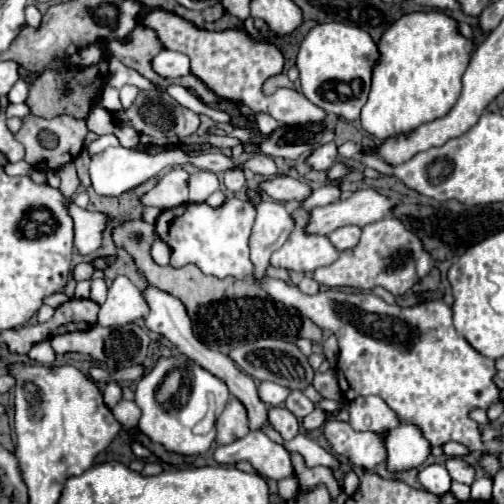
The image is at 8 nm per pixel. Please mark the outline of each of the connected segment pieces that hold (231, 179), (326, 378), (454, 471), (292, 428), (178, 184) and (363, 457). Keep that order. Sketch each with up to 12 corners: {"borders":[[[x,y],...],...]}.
{"borders":[[[241,170],[223,176],[225,192],[235,194],[245,186]],[[333,370],[315,374],[313,386],[323,398],[339,400],[341,390]],[[449,458],[445,468],[455,482],[471,486],[475,468],[463,458]],[[285,406],[269,408],[269,422],[285,440],[299,434],[299,420]],[[173,168],[141,200],[159,210],[187,204],[189,174]],[[347,422],[323,426],[327,444],[353,466],[371,470],[385,460],[381,438]]]}

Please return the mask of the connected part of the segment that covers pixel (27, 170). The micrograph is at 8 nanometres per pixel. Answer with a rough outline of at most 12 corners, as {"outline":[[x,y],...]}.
{"outline":[[27,162],[7,164],[5,172],[11,176],[29,176],[33,168]]}

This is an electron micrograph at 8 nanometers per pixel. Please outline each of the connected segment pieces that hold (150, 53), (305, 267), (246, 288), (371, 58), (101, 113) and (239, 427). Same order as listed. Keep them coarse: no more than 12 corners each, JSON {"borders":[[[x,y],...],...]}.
{"borders":[[[137,26],[131,42],[109,42],[107,54],[167,86],[151,60],[163,50],[157,32]],[[295,208],[295,228],[271,264],[313,272],[339,252],[329,238],[305,232],[309,212]],[[123,220],[115,244],[185,304],[193,332],[229,350],[263,338],[321,342],[321,328],[251,280],[159,266],[155,226]],[[317,24],[297,54],[301,90],[353,122],[377,58],[369,32]],[[93,106],[87,128],[95,134],[111,134],[115,122],[101,106]],[[231,398],[217,420],[217,444],[249,432],[247,410]]]}

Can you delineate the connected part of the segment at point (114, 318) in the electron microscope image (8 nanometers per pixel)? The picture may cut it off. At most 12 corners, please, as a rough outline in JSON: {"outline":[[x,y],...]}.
{"outline":[[117,276],[99,310],[99,326],[145,318],[149,306],[129,278]]}

